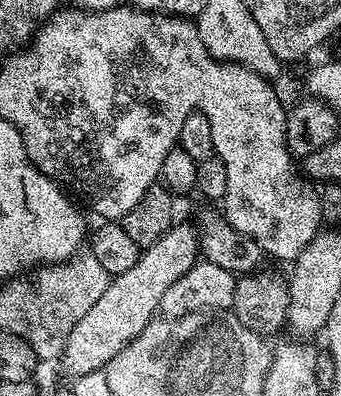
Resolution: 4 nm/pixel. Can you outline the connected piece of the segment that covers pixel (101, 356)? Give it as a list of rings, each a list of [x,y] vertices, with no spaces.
[[[175,224],[167,234],[160,236],[160,240],[156,240],[156,244],[139,253],[133,268],[113,275],[100,300],[96,300],[96,304],[76,320],[76,328],[68,332],[60,365],[70,373],[69,377],[76,379],[86,373],[105,371],[108,360],[136,340],[147,324],[154,321],[164,300],[164,292],[168,292],[168,288],[172,288],[172,284],[176,284],[176,280],[180,280],[180,276],[184,276],[184,272],[188,272],[199,258],[197,229],[193,225]]]

